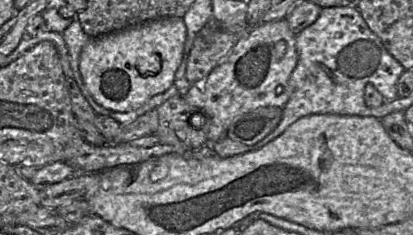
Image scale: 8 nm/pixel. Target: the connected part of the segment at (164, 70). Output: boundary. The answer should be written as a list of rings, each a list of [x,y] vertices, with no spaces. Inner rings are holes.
[[[165,17],[89,38],[79,59],[85,86],[102,107],[126,112],[140,107],[174,84],[175,73],[183,58],[186,26],[183,18]]]

